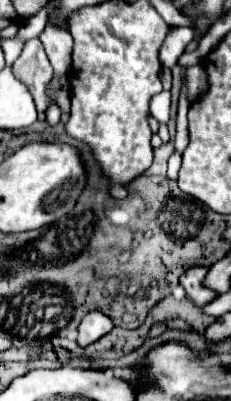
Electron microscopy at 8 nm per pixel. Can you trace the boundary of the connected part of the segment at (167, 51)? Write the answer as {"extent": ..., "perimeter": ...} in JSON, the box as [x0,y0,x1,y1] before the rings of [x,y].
{"extent":[159,27,193,67],"perimeter":[[[171,27],[163,45],[161,45],[161,51],[159,51],[161,63],[165,67],[173,67],[177,63],[177,59],[181,57],[181,53],[185,51],[185,45],[189,41],[193,41],[193,29],[191,27]]]}

